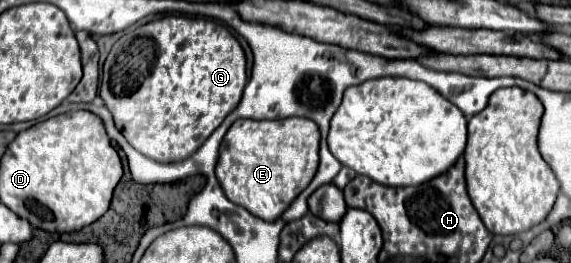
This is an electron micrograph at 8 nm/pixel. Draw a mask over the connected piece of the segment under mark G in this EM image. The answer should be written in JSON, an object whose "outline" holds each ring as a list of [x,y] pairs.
{"outline":[[[163,17],[137,27],[133,33],[133,37],[123,35],[107,55],[99,95],[111,111],[115,127],[139,153],[159,163],[183,161],[203,145],[227,113],[241,101],[241,93],[247,83],[245,53],[229,31],[211,21]]]}

